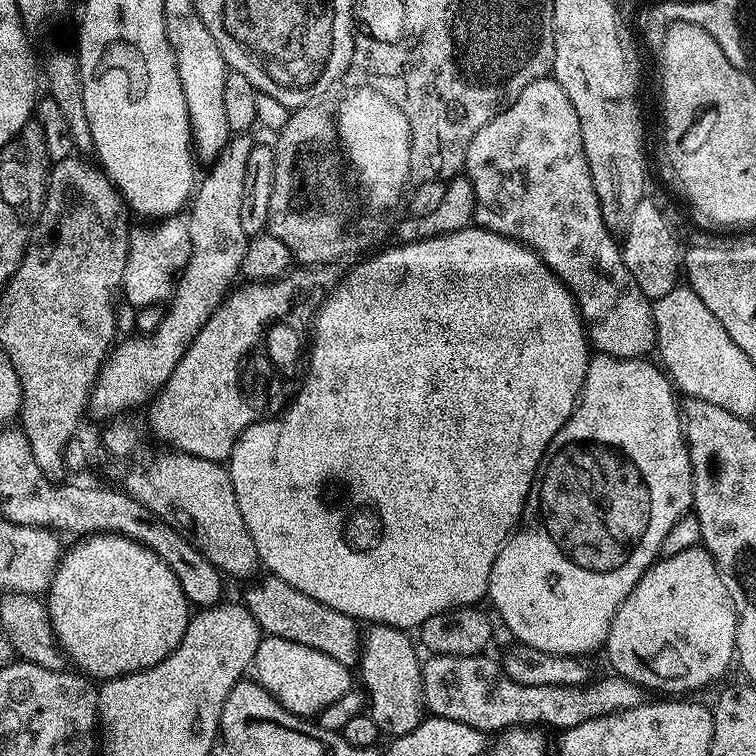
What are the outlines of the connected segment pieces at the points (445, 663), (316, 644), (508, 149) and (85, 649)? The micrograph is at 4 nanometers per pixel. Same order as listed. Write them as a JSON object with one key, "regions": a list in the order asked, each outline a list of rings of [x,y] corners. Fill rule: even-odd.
{"regions":[[[[432,654],[427,658],[429,660],[425,659],[420,669],[425,709],[431,715],[462,722],[485,734],[499,734],[507,729],[521,726],[543,726],[545,729],[556,728],[555,730],[573,728],[582,726],[582,722],[590,722],[594,718],[602,718],[622,710],[637,708],[646,700],[645,689],[639,688],[637,684],[615,674],[607,674],[608,676],[598,684],[590,682],[580,687],[568,685],[526,686],[512,681],[504,671],[501,661],[491,660],[488,654],[479,656],[437,656]]],[[[264,574],[257,584],[252,584],[245,590],[242,603],[254,618],[261,633],[286,638],[290,642],[310,646],[310,650],[330,654],[334,662],[342,662],[342,666],[349,669],[359,665],[361,625],[338,610],[330,610],[330,606],[322,606],[322,602],[314,602],[310,594],[302,594],[302,590],[294,590],[294,586],[282,582],[282,578]]],[[[554,78],[530,82],[530,86],[526,86],[526,90],[522,90],[522,94],[518,94],[518,98],[510,107],[499,112],[493,120],[486,122],[486,126],[482,126],[482,130],[478,130],[478,134],[474,134],[474,142],[470,142],[470,146],[466,150],[466,162],[463,171],[466,173],[467,179],[471,180],[476,194],[475,223],[491,232],[509,236],[512,240],[519,240],[521,244],[526,245],[543,258],[548,269],[575,296],[576,302],[580,306],[580,316],[584,319],[584,327],[588,330],[591,347],[597,353],[606,356],[617,356],[623,360],[635,360],[647,357],[649,355],[648,351],[651,353],[655,349],[656,327],[652,317],[653,301],[649,300],[646,294],[642,294],[642,290],[638,290],[638,282],[634,282],[630,270],[626,270],[624,254],[617,237],[609,232],[602,222],[602,210],[598,206],[598,194],[594,194],[594,182],[590,178],[590,166],[586,162],[586,154],[582,146],[582,126],[578,126],[578,114],[574,114],[574,106],[570,104],[570,98],[566,98],[566,90],[562,90],[562,86],[558,86],[558,82]]],[[[101,534],[99,536],[89,536],[73,544],[76,545],[69,552],[67,549],[61,555],[60,566],[56,569],[56,576],[53,578],[52,584],[46,593],[46,603],[48,605],[48,613],[52,619],[52,629],[56,634],[60,647],[64,649],[67,659],[71,663],[73,660],[77,664],[73,665],[81,673],[87,674],[96,682],[113,680],[116,676],[129,676],[131,672],[141,672],[142,669],[149,668],[165,660],[182,642],[182,634],[186,634],[186,626],[190,619],[188,599],[178,582],[178,578],[170,570],[170,566],[166,566],[166,562],[162,562],[162,558],[158,558],[158,554],[154,554],[142,544],[137,544],[135,540],[128,540],[125,536]]]]}

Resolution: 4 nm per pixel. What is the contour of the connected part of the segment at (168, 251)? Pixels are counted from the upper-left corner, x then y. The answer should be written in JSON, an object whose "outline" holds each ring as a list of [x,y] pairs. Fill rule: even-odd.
{"outline":[[[178,216],[165,221],[162,230],[142,232],[129,239],[122,296],[125,303],[137,310],[157,307],[173,295],[177,276],[187,267],[192,256],[192,243],[185,221]]]}

